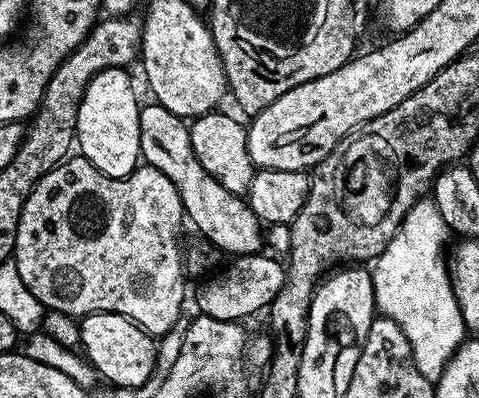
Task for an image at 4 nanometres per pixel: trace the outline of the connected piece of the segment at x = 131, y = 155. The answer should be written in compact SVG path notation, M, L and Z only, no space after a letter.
M106 68L98 72L89 81L78 105L77 127L75 128L75 140L80 156L91 162L93 167L110 178L128 177L135 168L138 168L142 153L140 151L140 111L141 101L137 99L137 93L133 81L126 68Z

